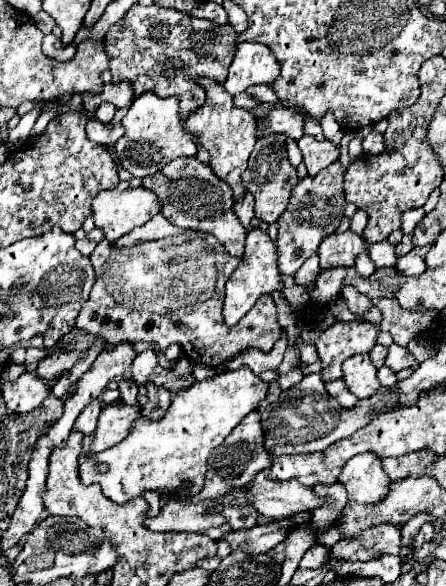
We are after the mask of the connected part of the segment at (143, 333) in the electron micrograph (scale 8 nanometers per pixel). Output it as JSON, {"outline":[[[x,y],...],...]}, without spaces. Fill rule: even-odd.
{"outline":[[[156,214],[156,218],[150,218],[144,226],[128,232],[124,238],[118,238],[116,242],[102,240],[90,256],[90,262],[96,270],[96,282],[92,286],[90,302],[84,302],[76,318],[76,328],[88,334],[104,332],[108,344],[117,344],[118,340],[150,342],[158,346],[158,352],[164,352],[172,342],[184,342],[184,354],[192,356],[194,362],[204,360],[204,366],[218,366],[248,348],[270,352],[274,342],[282,334],[282,328],[278,324],[276,302],[272,295],[262,295],[234,328],[228,328],[222,318],[224,284],[240,264],[240,258],[230,256],[226,250],[220,250],[220,246],[216,246],[216,270],[220,270],[220,278],[216,278],[216,294],[212,294],[212,302],[204,302],[204,306],[200,306],[200,310],[192,310],[192,314],[152,314],[152,310],[136,314],[136,310],[124,310],[124,306],[116,306],[116,302],[108,298],[108,290],[104,290],[104,282],[100,282],[100,274],[104,274],[104,258],[108,258],[108,254],[112,254],[116,246],[132,246],[132,242],[144,242],[144,238],[172,238],[172,234],[180,234],[180,228],[170,224],[162,214]]]}

